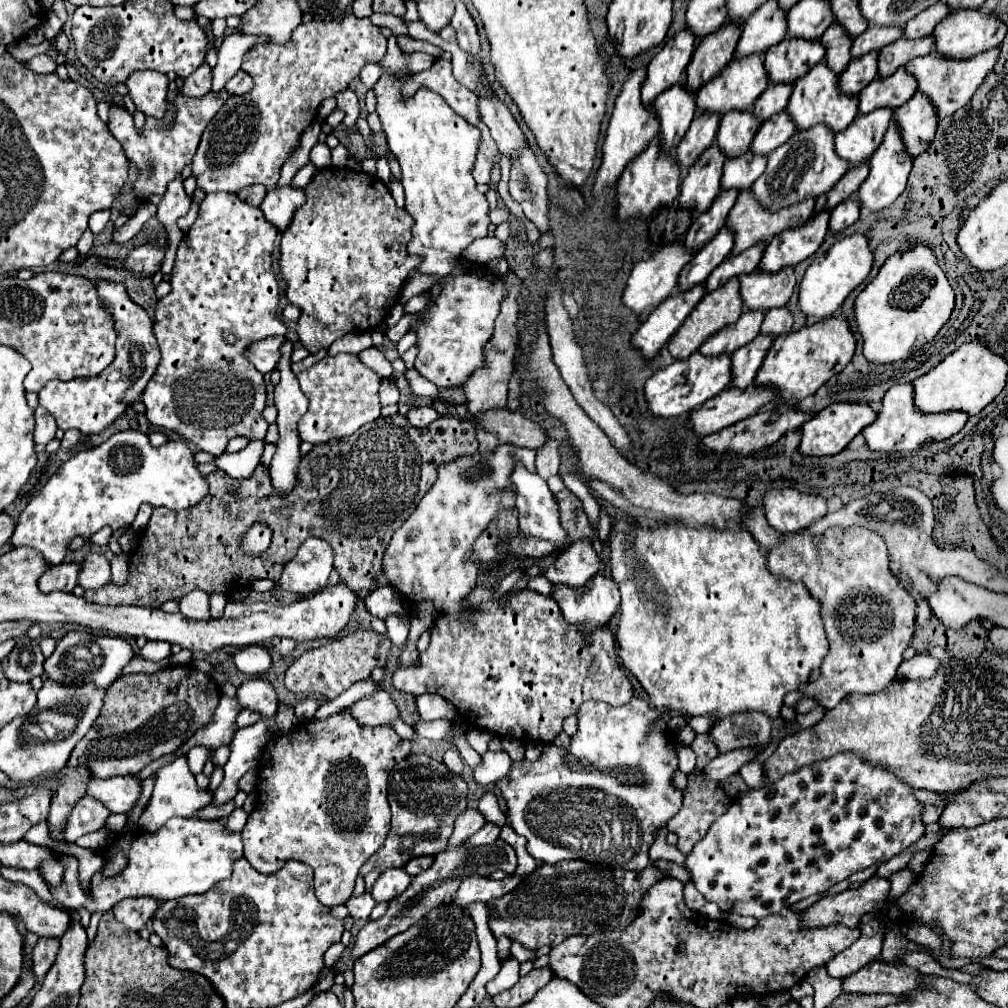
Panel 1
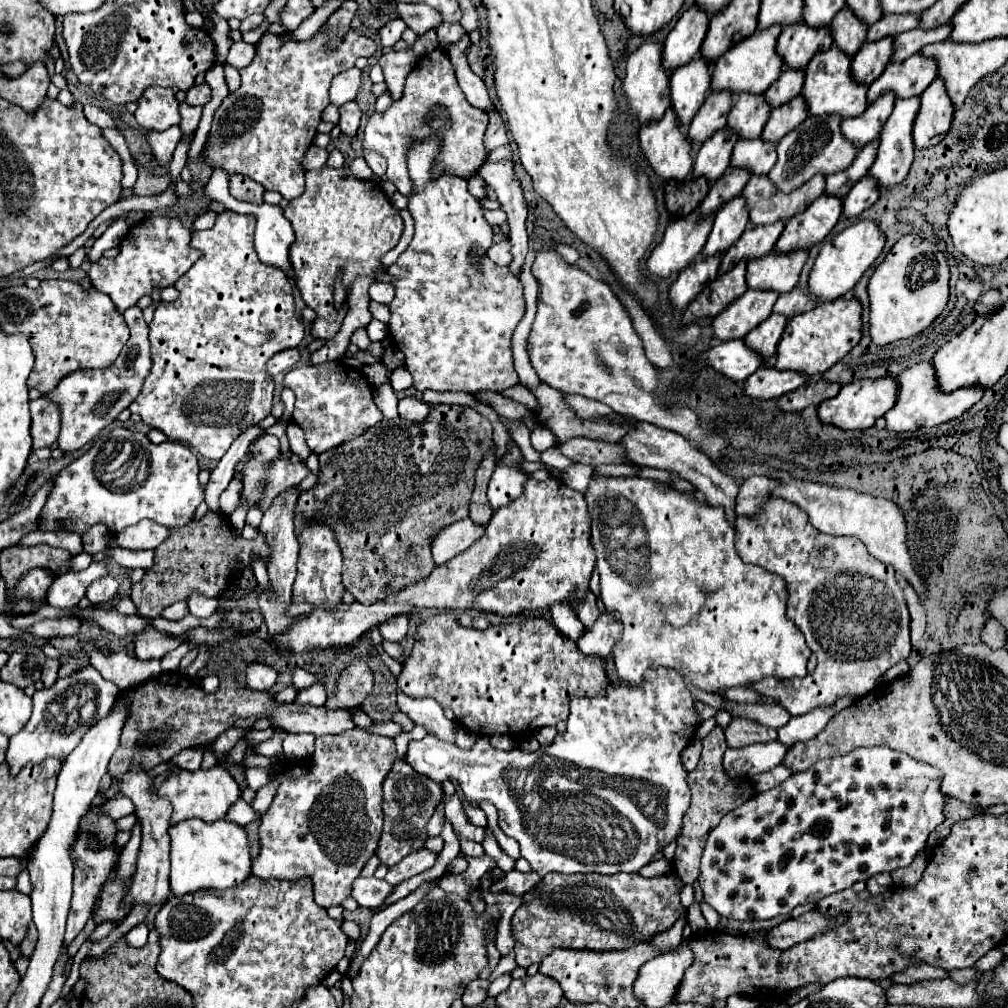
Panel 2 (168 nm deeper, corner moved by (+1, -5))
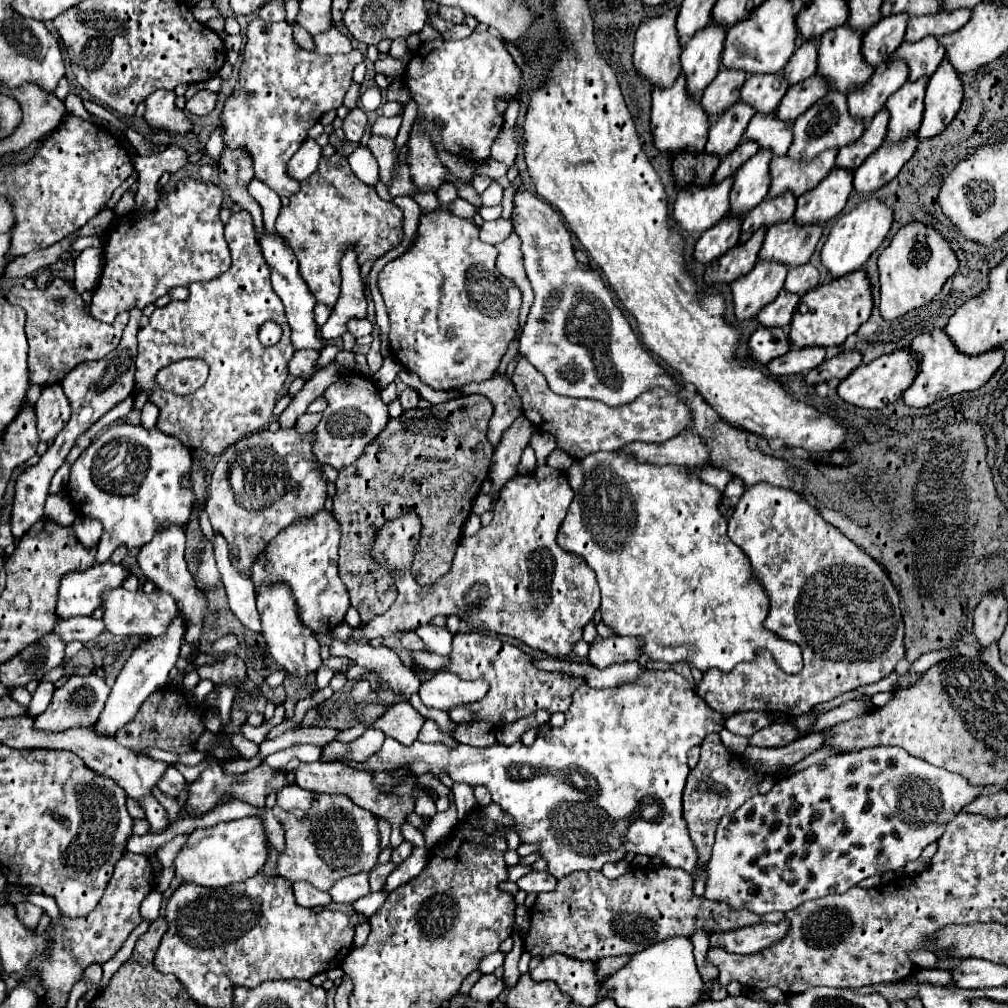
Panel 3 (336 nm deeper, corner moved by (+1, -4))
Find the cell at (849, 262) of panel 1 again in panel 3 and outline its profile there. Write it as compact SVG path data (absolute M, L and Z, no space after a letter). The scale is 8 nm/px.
M879 199L861 201L855 209L851 209L845 215L841 215L837 219L837 223L833 225L825 245L821 249L823 265L829 269L829 273L833 277L843 277L843 275L847 275L851 271L861 269L865 265L865 261L871 257L871 253L887 237L887 233L891 229L891 223L893 223L893 209L889 205L885 205Z

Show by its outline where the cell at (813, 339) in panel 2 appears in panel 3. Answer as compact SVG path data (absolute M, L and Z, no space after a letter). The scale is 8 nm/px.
M857 269L853 273L847 273L845 277L831 279L825 285L819 285L805 293L795 309L789 339L797 347L809 347L809 345L843 345L843 341L853 335L861 323L865 323L873 309L873 297L871 297L871 283L865 269Z

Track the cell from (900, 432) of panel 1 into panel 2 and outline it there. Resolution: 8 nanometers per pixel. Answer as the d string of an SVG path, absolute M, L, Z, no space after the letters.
M921 362L899 376L897 402L885 414L885 428L889 432L915 432L919 428L941 426L969 412L973 404L981 400L981 396L983 390L955 390L955 394L939 394L939 390L935 390L935 376L931 370L931 362Z

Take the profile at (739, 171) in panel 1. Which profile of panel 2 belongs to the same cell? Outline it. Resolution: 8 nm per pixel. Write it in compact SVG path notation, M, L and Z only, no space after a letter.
M737 142L731 156L731 168L745 168L749 174L765 176L775 164L775 144L763 142Z

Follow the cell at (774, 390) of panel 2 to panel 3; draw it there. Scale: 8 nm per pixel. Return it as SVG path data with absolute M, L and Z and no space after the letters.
M793 347L785 355L781 355L779 359L771 361L769 371L775 377L805 373L805 371L815 369L815 365L819 365L823 359L825 359L825 349L823 347L803 347L803 349Z

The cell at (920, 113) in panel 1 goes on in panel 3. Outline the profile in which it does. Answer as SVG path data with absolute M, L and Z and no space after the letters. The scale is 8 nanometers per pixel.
M945 57L937 71L929 77L925 95L925 115L917 135L921 139L929 139L941 133L957 115L961 99L963 99L961 77Z

